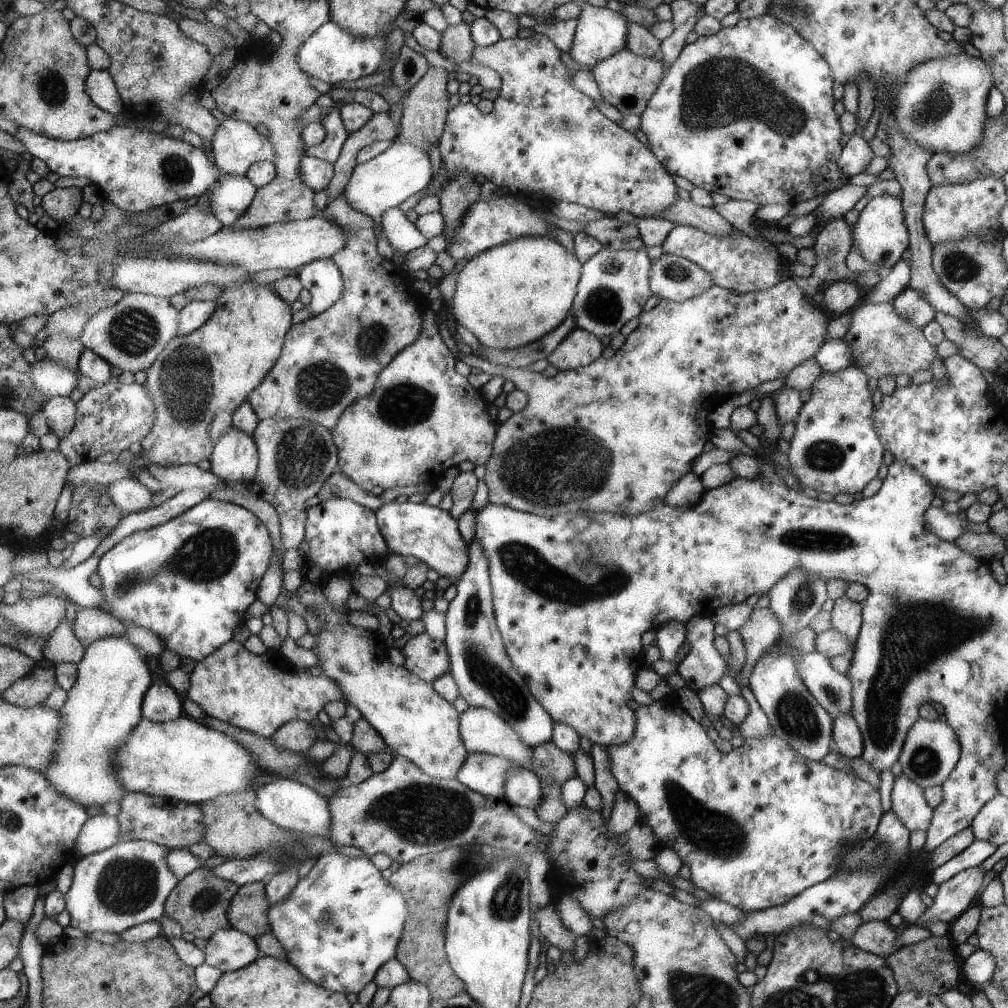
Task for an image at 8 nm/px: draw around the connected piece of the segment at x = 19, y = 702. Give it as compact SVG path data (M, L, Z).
M55 665L35 668L23 678L13 683L2 695L5 700L18 707L31 708L45 704L51 693L57 688Z

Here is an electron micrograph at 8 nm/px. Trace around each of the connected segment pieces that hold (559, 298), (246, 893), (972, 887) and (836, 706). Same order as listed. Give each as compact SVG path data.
M520 236L489 247L471 257L459 270L453 297L453 314L457 324L464 326L483 347L497 350L517 348L547 335L567 318L575 298L579 278L577 256L567 252L555 239L545 236Z
M265 880L245 883L231 897L226 908L230 926L247 933L252 939L270 932L266 910L269 902L264 891Z
M978 866L969 867L944 880L938 885L932 904L911 925L923 927L923 924L938 920L950 924L956 916L977 901L977 889L984 872Z
M800 653L797 660L798 675L828 713L849 715L852 707L851 681L846 673L835 670L830 659L821 653Z

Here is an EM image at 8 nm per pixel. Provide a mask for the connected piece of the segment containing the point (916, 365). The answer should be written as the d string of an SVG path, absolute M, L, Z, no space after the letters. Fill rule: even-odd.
M891 302L858 304L851 316L849 328L842 339L852 350L851 365L861 368L869 378L880 376L912 376L916 370L929 369L936 355L921 329L899 316Z

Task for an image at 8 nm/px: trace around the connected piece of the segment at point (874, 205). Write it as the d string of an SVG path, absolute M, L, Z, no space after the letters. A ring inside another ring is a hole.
M879 195L865 204L858 214L856 224L851 227L852 246L854 251L869 264L876 264L881 268L877 271L879 278L881 278L889 272L889 268L898 262L901 252L908 248L907 233L900 197Z

